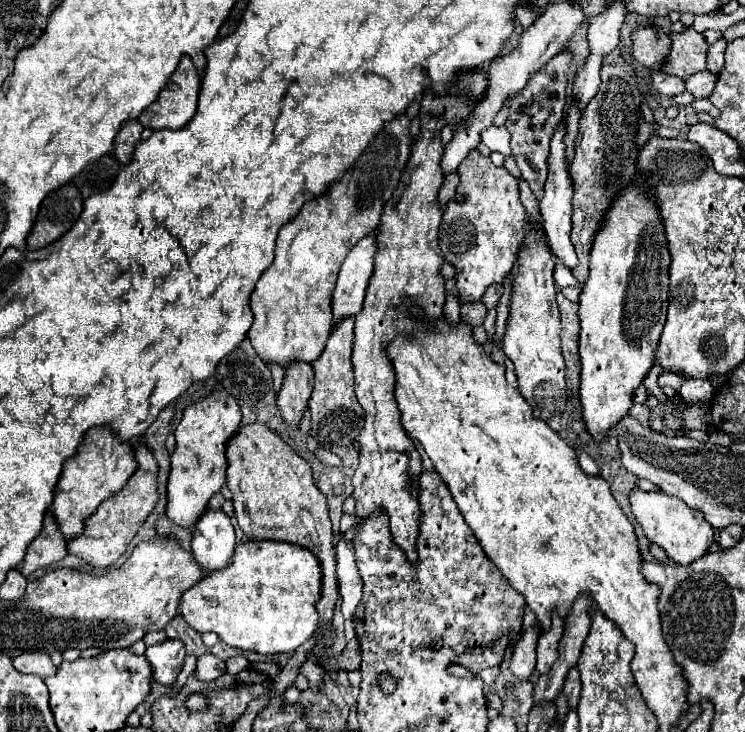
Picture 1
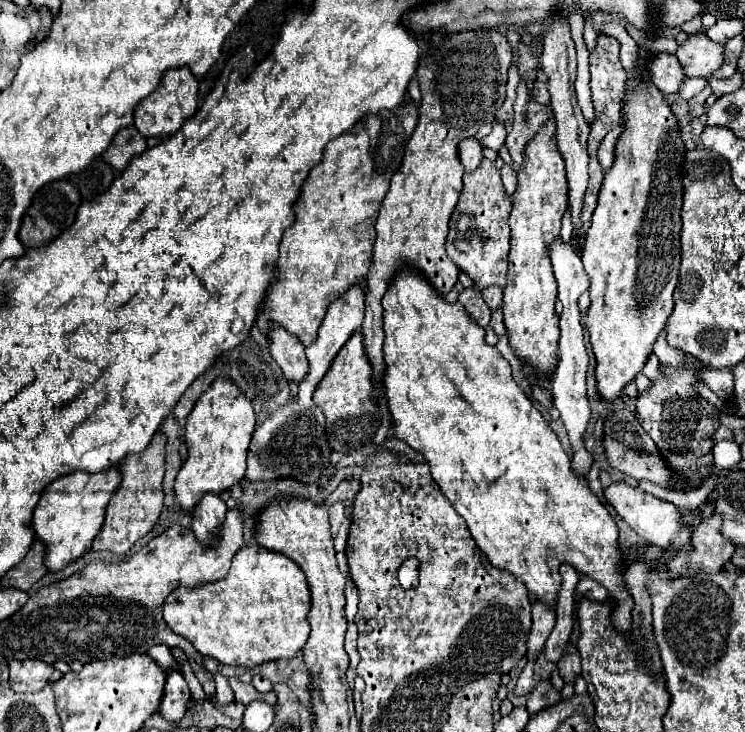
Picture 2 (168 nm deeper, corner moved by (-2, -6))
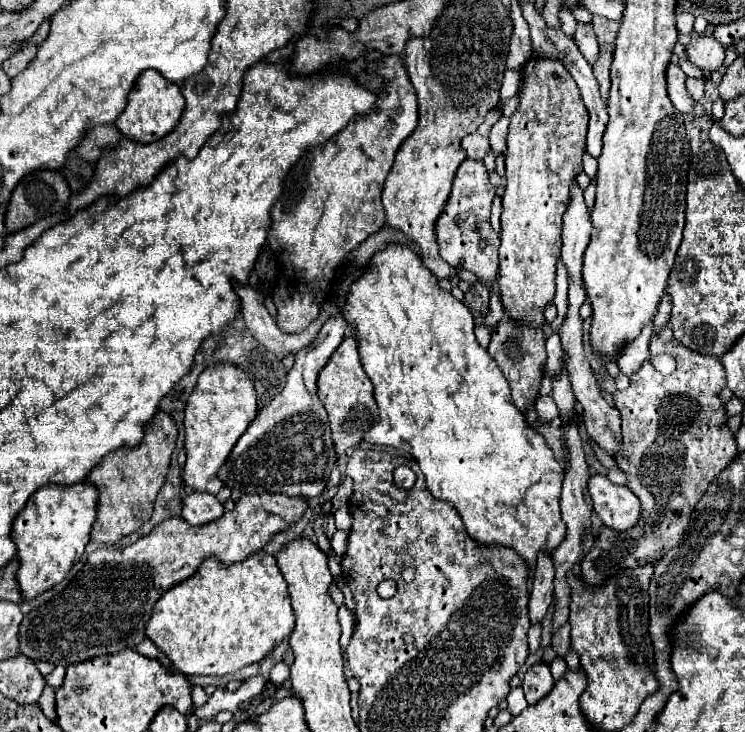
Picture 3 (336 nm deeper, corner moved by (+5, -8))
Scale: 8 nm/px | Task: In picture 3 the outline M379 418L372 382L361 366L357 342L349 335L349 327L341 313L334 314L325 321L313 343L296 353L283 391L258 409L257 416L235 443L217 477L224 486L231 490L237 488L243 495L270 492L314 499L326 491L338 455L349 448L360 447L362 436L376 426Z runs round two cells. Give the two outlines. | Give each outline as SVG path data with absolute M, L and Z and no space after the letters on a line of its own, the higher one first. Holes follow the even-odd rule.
M341 313L334 314L325 321L313 343L296 353L283 391L258 409L257 416L218 471L217 477L224 486L231 490L237 488L243 495L270 492L308 499L326 491L338 455L325 405L318 398L317 382L320 370L347 334L346 320Z
M345 335L340 346L331 353L327 364L319 372L317 387L318 398L325 405L328 414L337 455L343 454L349 448L360 447L362 436L369 428L376 426L380 416L372 382L361 366L358 345L352 335Z

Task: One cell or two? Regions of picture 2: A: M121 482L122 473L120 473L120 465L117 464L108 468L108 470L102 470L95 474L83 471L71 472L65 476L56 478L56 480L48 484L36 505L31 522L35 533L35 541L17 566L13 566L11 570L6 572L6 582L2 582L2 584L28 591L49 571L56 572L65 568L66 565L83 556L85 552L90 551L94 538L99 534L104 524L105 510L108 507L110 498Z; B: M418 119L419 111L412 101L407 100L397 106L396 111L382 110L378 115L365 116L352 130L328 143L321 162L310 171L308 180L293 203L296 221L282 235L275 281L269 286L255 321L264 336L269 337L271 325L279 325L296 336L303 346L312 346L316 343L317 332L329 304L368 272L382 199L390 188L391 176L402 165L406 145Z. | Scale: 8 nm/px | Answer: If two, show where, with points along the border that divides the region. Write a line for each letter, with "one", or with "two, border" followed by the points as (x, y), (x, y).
A: two, border (35, 539), (38, 539), (45, 547), (44, 565), (48, 571)
B: one

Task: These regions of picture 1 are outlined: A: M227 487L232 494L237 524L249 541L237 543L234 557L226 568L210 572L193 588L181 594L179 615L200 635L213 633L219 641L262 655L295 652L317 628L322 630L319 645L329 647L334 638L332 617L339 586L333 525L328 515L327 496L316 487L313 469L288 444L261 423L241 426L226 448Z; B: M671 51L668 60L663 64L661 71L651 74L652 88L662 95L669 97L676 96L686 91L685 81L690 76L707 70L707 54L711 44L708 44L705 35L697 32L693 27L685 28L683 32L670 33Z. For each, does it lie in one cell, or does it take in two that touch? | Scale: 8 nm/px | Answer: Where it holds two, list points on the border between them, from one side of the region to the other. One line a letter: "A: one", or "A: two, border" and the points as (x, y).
A: two, border (249, 540), (296, 543), (316, 558), (321, 570), (321, 588), (314, 604), (319, 624)
B: two, border (661, 71), (674, 73), (685, 80)

